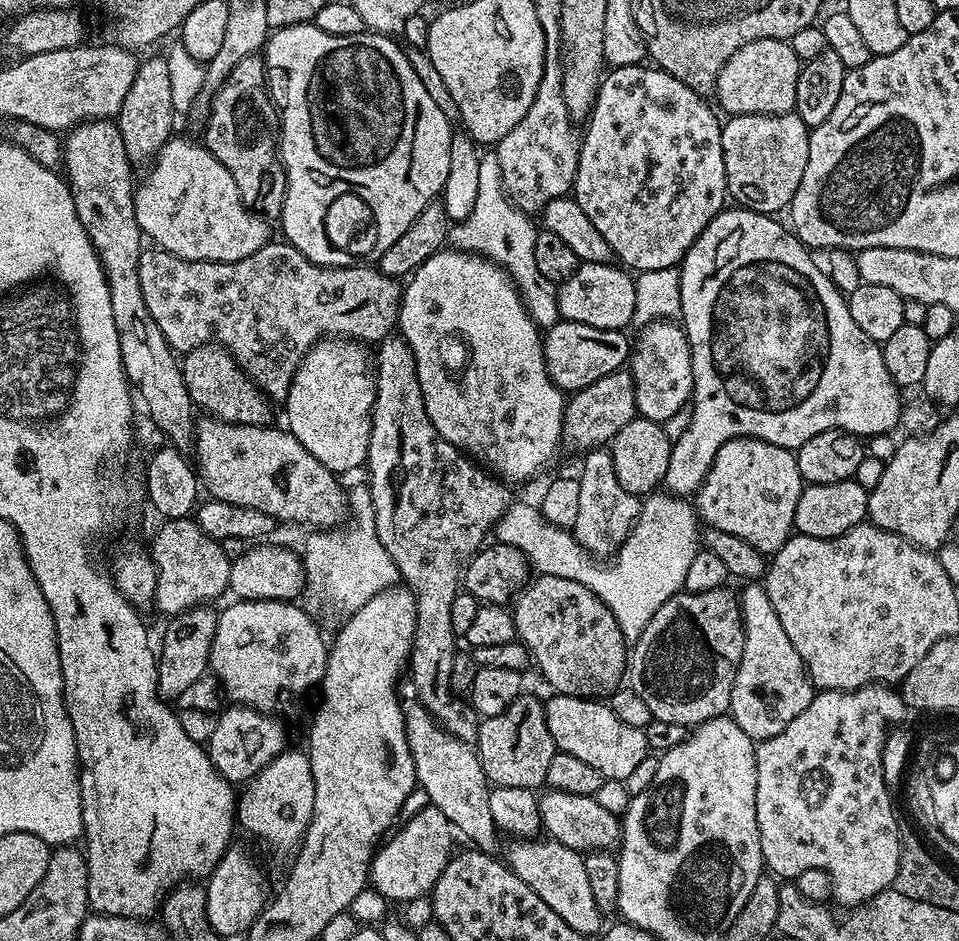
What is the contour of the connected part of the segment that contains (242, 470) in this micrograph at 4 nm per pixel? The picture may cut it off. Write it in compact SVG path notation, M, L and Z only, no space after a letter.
M219 418L197 419L194 464L203 491L205 488L213 500L262 510L278 522L289 520L292 524L313 524L316 530L335 529L350 512L350 500L345 489L340 489L339 479L292 432L272 427L225 424Z

